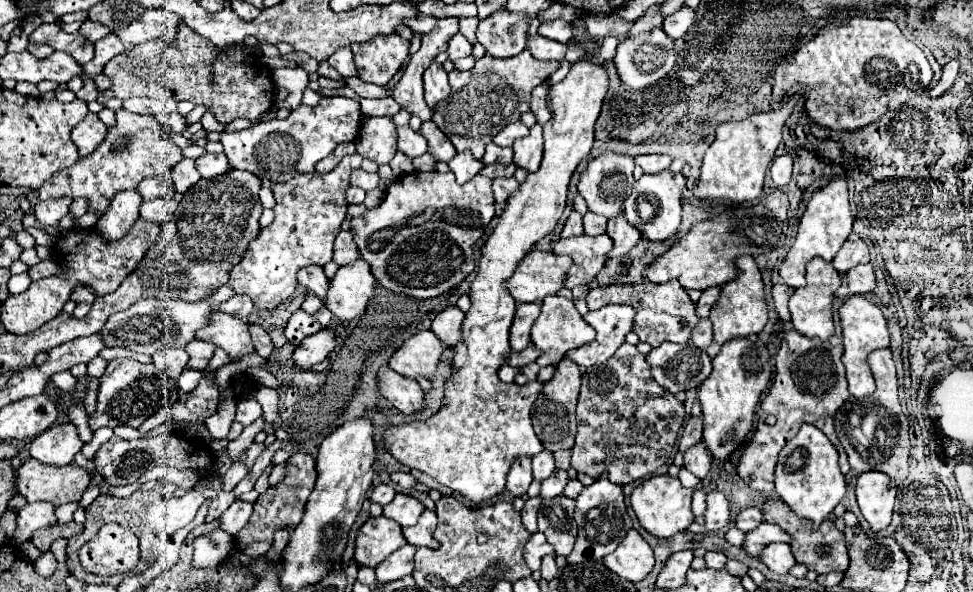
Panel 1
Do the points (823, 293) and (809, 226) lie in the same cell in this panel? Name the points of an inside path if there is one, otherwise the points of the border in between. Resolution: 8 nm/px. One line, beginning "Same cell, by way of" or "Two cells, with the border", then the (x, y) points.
Two cells, with the border (795, 289), (805, 286), (806, 264), (810, 263), (810, 260), (819, 257), (825, 259), (826, 262), (832, 263)

